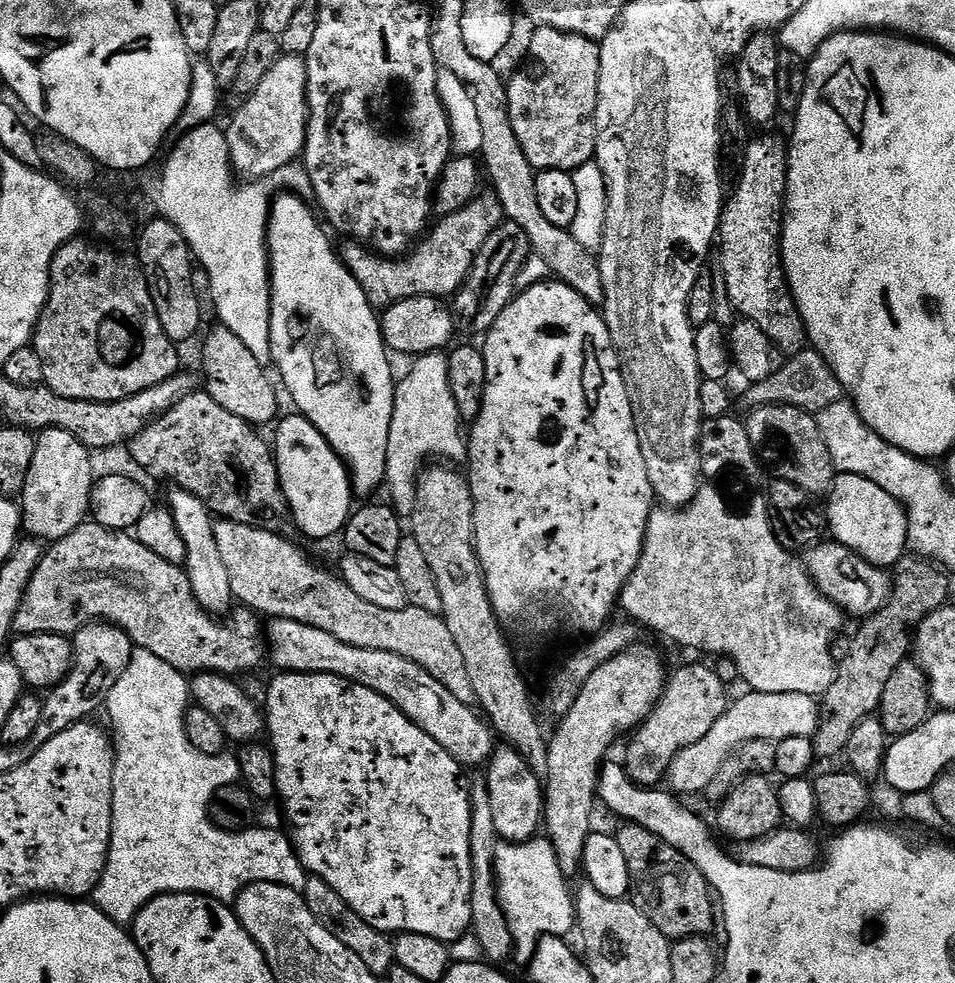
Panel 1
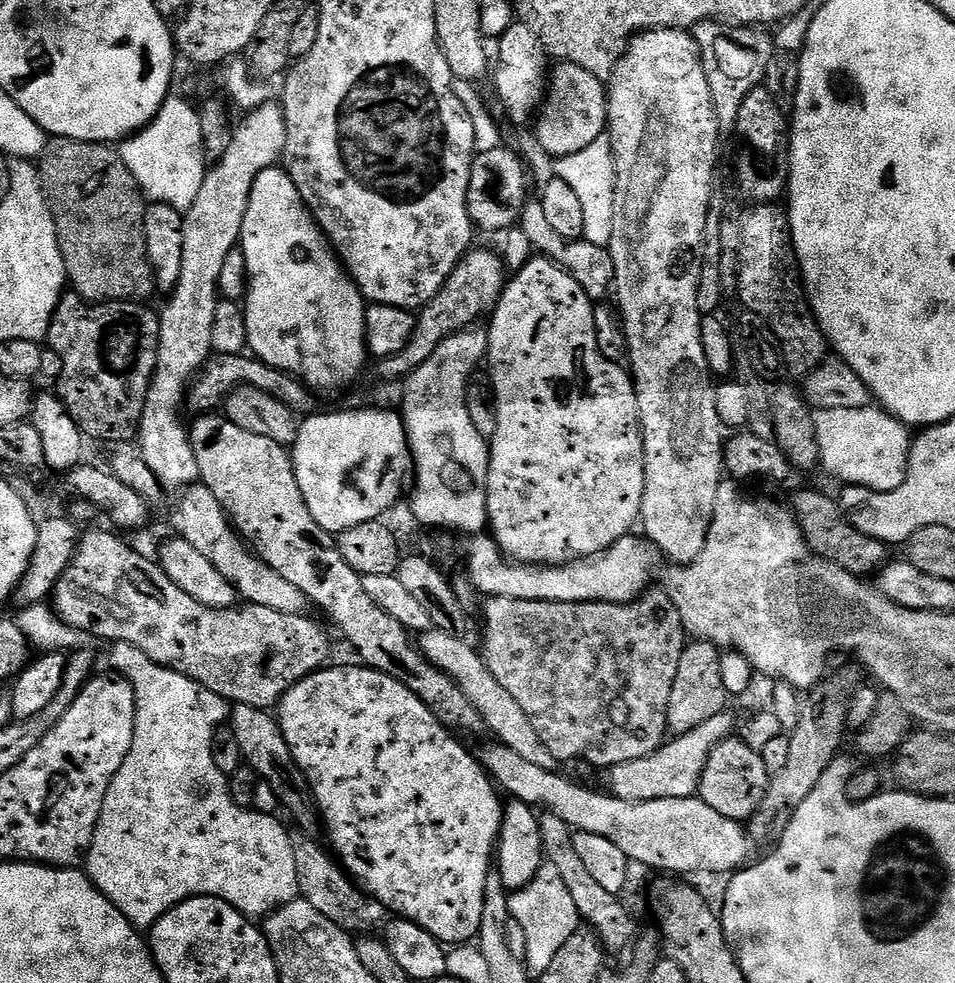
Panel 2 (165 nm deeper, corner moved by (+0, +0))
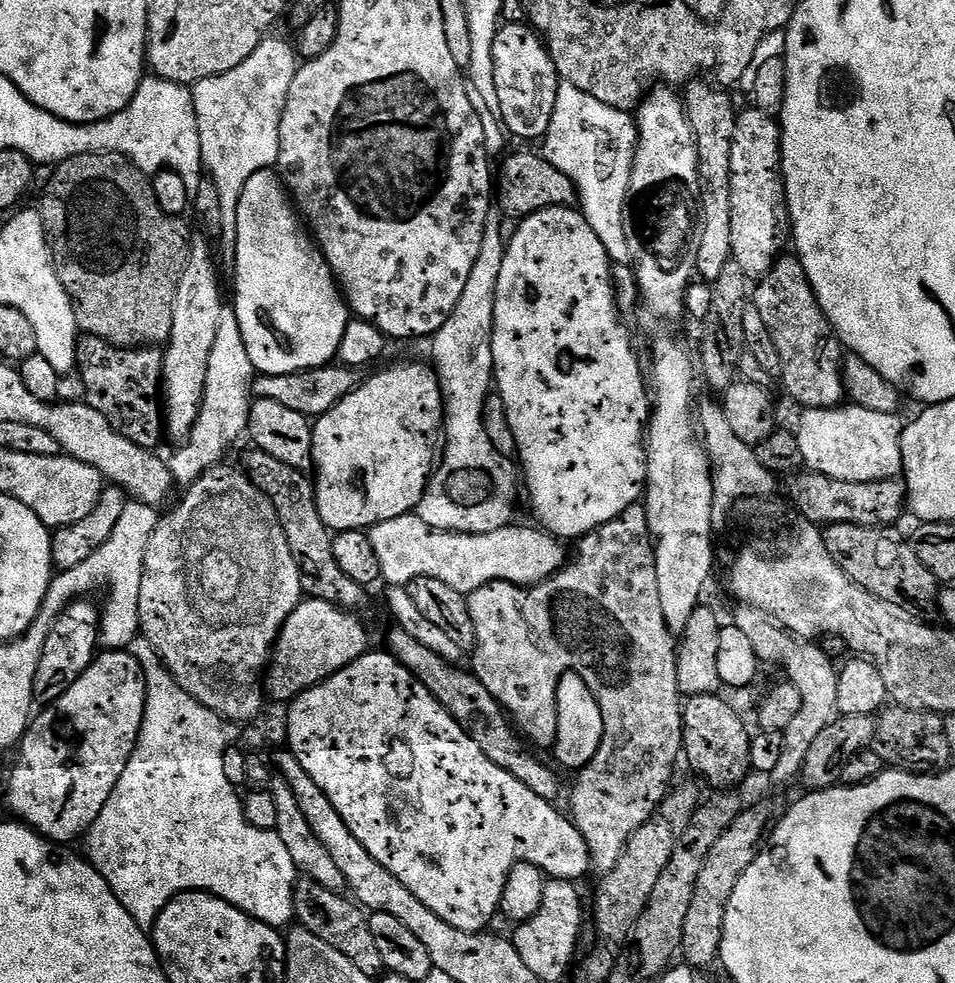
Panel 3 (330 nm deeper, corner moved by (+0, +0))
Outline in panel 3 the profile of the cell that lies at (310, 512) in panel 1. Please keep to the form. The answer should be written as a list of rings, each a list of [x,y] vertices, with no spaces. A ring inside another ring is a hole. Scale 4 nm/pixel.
[[[396,364],[393,368],[384,368],[381,372],[376,372],[372,377],[365,379],[346,398],[334,406],[326,415],[319,417],[313,423],[312,437],[314,446],[312,447],[312,462],[314,465],[314,487],[316,490],[316,505],[318,514],[322,518],[324,525],[333,533],[345,532],[346,530],[371,529],[374,524],[381,524],[390,518],[398,518],[415,513],[420,499],[424,496],[424,491],[428,488],[428,482],[432,479],[434,469],[442,456],[442,445],[445,443],[444,438],[444,397],[443,390],[440,389],[440,379],[436,376],[435,367],[424,364]]]

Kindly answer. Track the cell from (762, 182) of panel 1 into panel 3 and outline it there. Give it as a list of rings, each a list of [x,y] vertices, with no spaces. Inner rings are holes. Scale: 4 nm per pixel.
[[[785,254],[765,276],[759,277],[754,288],[754,306],[758,314],[762,314],[762,322],[766,322],[766,330],[774,338],[774,346],[778,346],[778,358],[782,358],[782,374],[778,377],[779,383],[784,383],[788,396],[794,403],[806,408],[838,408],[845,403],[844,390],[844,357],[846,349],[832,331],[830,322],[818,306],[818,298],[806,278],[806,270],[802,262],[795,255]]]

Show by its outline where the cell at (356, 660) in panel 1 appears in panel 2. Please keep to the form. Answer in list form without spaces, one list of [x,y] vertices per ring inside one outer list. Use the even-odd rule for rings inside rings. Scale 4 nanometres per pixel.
[[[491,742],[478,752],[478,759],[484,766],[485,772],[492,777],[497,789],[507,794],[511,799],[520,800],[523,804],[530,804],[537,810],[553,812],[562,822],[568,824],[573,833],[585,832],[586,834],[598,834],[598,838],[606,838],[614,842],[622,854],[633,864],[645,864],[648,868],[657,868],[660,874],[684,874],[680,872],[728,872],[735,873],[745,867],[744,859],[748,856],[750,841],[745,825],[739,820],[722,818],[718,810],[706,806],[706,802],[700,800],[699,795],[686,798],[658,798],[650,802],[630,802],[607,791],[595,792],[592,788],[583,788],[564,776],[559,776],[559,771],[534,766],[530,762],[510,750],[499,742]]]

